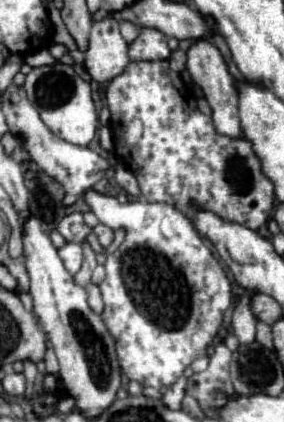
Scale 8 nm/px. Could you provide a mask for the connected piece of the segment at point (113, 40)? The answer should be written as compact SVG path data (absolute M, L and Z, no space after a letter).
M116 19L92 23L84 67L98 83L112 81L128 65L128 43L122 39L118 23Z

